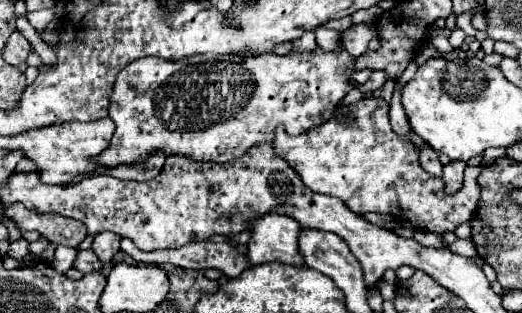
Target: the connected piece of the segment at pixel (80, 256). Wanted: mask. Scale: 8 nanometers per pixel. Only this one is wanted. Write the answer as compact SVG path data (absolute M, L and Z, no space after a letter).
M89 249L89 251L79 251L73 263L75 269L83 271L83 273L91 273L91 271L101 271L101 261L97 259L97 255Z

